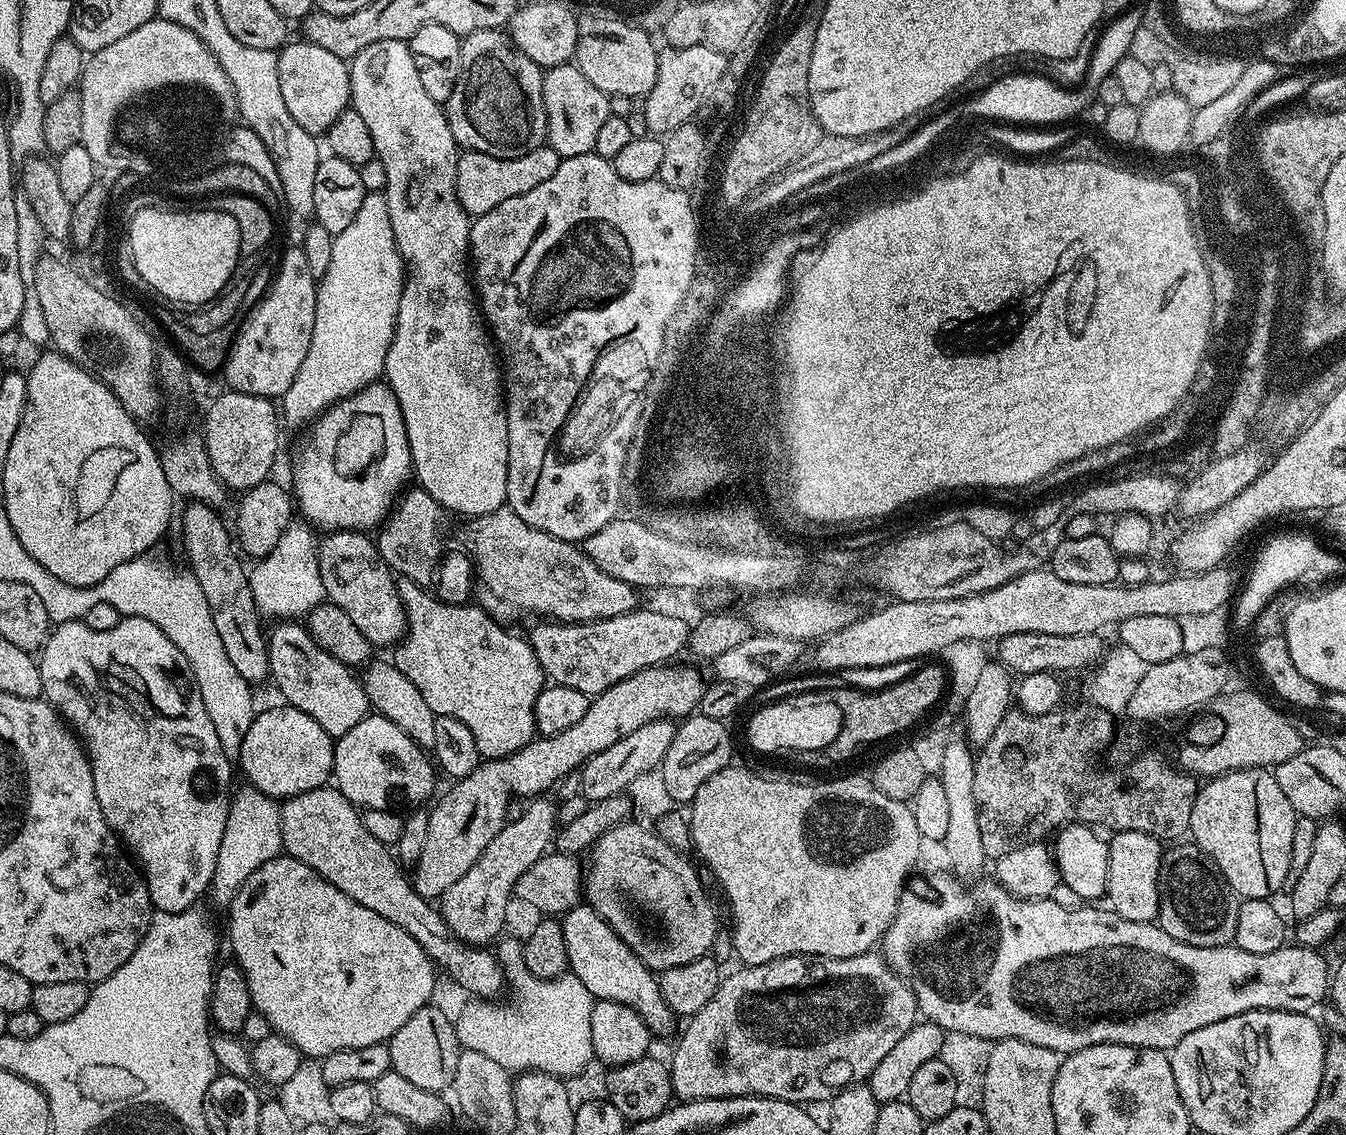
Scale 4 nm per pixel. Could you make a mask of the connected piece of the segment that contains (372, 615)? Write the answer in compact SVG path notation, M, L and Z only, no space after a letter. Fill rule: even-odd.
M329 532L319 541L320 569L325 597L336 604L366 634L377 649L395 645L406 631L402 598L396 589L397 577L380 559L376 541L363 532Z

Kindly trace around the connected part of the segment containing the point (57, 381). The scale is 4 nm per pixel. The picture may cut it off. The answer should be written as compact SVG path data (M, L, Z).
M48 350L45 356L40 356L36 360L36 365L32 369L27 369L28 377L28 401L26 410L22 414L22 422L18 426L18 434L14 434L14 442L10 442L10 454L6 457L6 470L2 474L4 480L4 500L2 507L6 510L6 518L10 518L10 526L14 526L14 534L22 546L26 546L26 554L34 558L36 562L42 562L54 578L62 578L70 586L82 586L89 588L114 566L122 566L122 562L130 562L135 556L142 556L153 551L152 547L164 536L164 531L168 528L168 523L173 523L172 501L174 495L170 488L170 483L166 482L166 475L163 474L162 462L157 445L154 446L148 441L148 436L143 432L141 421L133 418L122 406L122 402L106 387L98 377L87 372L85 368L80 368L73 360L68 360L55 350Z

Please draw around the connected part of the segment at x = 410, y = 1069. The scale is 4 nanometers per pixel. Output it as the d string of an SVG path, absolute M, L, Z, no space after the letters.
M432 1007L419 1008L410 1022L404 1023L392 1035L387 1045L393 1072L402 1074L402 1078L406 1078L406 1082L414 1082L414 1086L422 1086L422 1090L443 1093L451 1089L454 1082L462 1045L456 1036L453 1017L448 1017L440 1008Z

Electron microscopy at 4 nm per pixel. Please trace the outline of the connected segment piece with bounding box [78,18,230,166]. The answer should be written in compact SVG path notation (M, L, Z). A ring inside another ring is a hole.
M155 19L138 26L138 30L130 30L126 38L118 38L106 50L98 50L87 57L84 72L80 76L78 91L82 106L82 138L80 143L90 150L90 158L96 165L104 161L104 140L108 140L108 124L112 124L112 112L116 112L116 104L124 100L124 96L132 96L132 92L140 92L140 88L156 88L156 84L168 84L168 80L196 80L196 84L204 84L204 88L212 88L212 92L220 92L220 96L228 96L230 78L226 78L226 70L214 58L214 54L186 26L178 26L169 20Z

